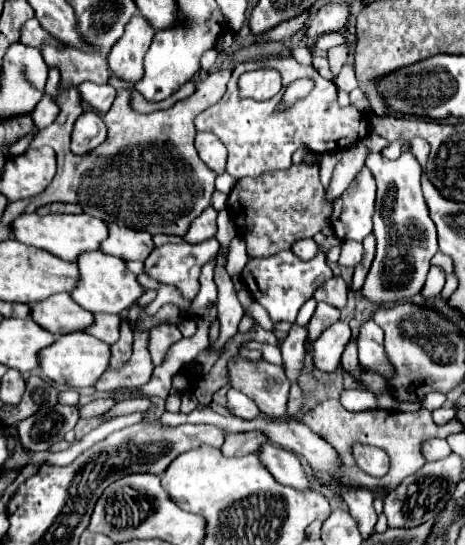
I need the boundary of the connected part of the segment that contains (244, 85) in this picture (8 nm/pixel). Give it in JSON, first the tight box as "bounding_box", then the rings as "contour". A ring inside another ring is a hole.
{"bounding_box":[239,69,281,101],"contour":[[[259,69],[243,73],[239,79],[239,91],[243,97],[251,97],[255,101],[267,101],[281,91],[281,77],[273,69]]]}

